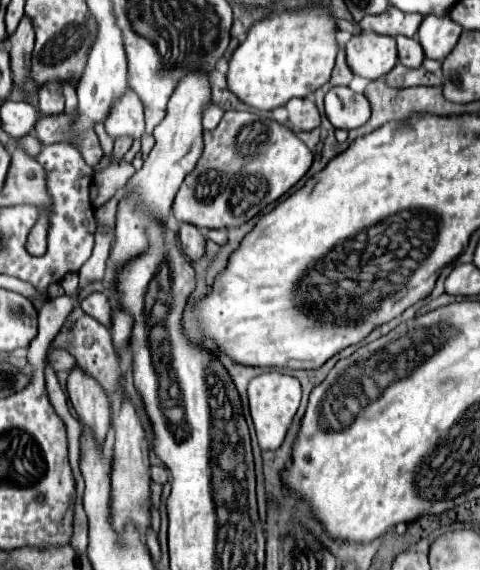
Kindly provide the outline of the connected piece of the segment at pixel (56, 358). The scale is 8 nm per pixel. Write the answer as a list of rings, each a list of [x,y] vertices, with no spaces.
[[[53,349],[51,353],[49,353],[49,357],[47,357],[47,361],[49,361],[49,365],[51,365],[51,369],[57,373],[57,371],[71,371],[77,363],[75,363],[75,359],[71,359],[69,357],[69,353],[67,351],[63,351],[63,349]]]

